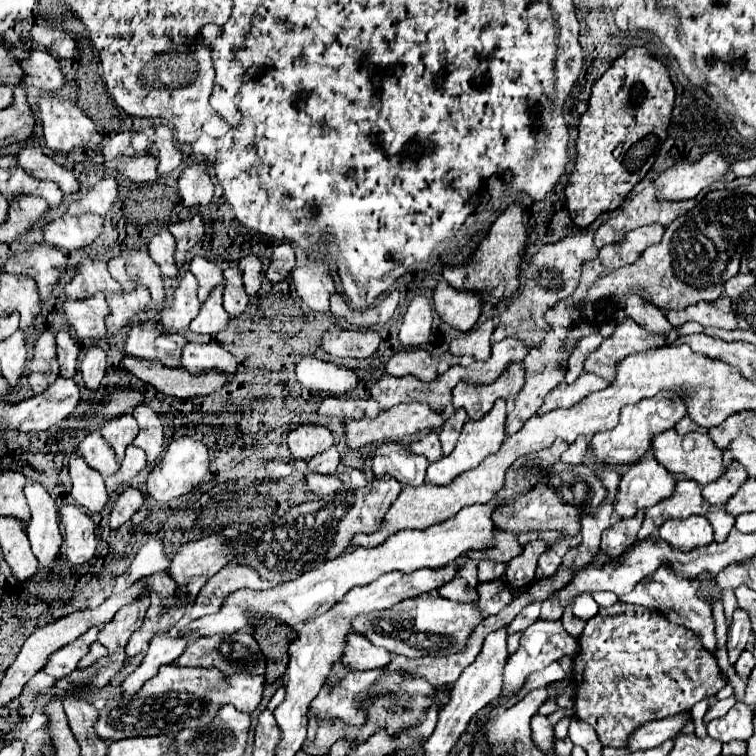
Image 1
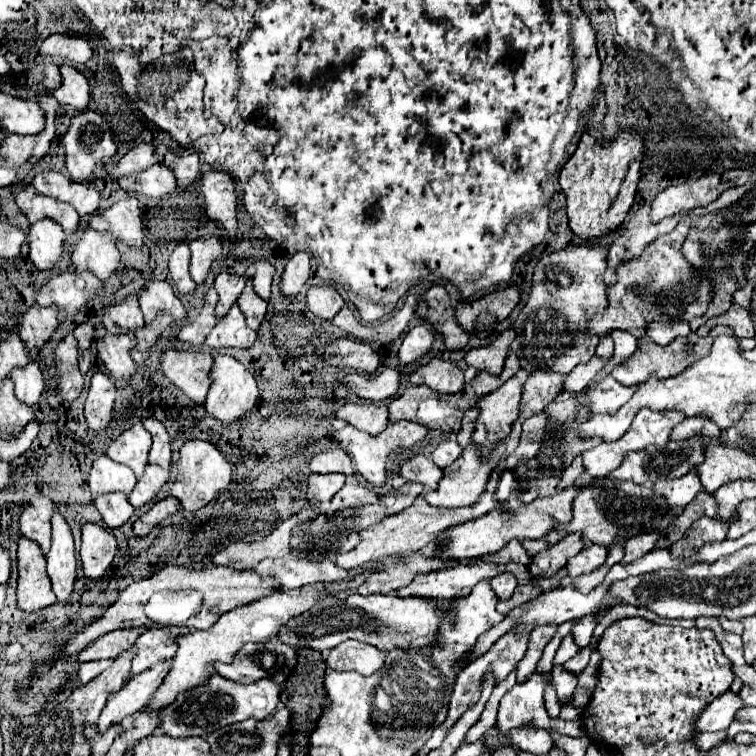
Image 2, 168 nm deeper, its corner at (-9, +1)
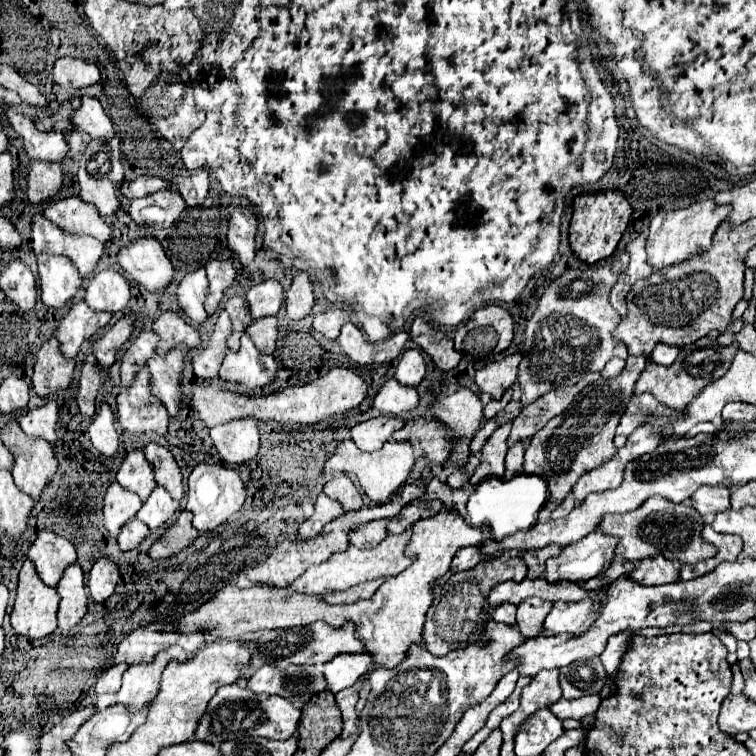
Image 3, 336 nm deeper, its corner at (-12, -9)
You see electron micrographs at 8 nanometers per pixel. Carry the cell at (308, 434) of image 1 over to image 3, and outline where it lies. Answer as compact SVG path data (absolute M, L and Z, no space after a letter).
M336 476L330 482L324 484L324 494L332 500L338 500L344 506L344 512L360 510L362 508L362 496L356 488L356 484L348 476Z

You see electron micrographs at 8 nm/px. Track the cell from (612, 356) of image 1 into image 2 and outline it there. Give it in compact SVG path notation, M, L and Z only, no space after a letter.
M721 326L721 330L713 330L711 334L709 334L709 338L699 338L697 334L691 334L691 336L687 336L687 338L677 338L677 340L673 340L671 344L667 344L667 346L659 346L659 344L655 344L655 342L647 342L649 338L647 336L643 336L641 340L639 340L639 346L637 346L637 350L635 350L635 354L625 362L625 364L621 364L621 366L617 366L615 370L613 370L613 378L615 380L619 380L621 384L625 384L625 386L633 386L633 384L641 384L643 380L649 380L651 376L659 376L659 380L663 378L669 378L669 376L677 376L677 374L681 374L685 368L689 368L689 364L693 364L693 360L699 360L701 356L707 356L709 354L709 348L711 348L711 344L713 344L713 340L715 340L715 336L717 334L721 334L721 332L725 332L725 334L733 334L733 330L729 328L729 326Z

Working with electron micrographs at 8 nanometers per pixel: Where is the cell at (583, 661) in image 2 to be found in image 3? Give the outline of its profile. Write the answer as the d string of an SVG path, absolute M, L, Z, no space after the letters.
M628 632L616 634L616 636L608 638L605 650L600 655L600 659L609 675L613 676L618 671L622 656L628 649L628 638L630 638Z

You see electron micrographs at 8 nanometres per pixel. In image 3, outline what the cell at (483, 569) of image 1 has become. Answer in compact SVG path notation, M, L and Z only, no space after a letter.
M502 602L502 604L498 604L498 606L492 608L492 616L496 616L498 622L514 626L516 624L516 604Z

